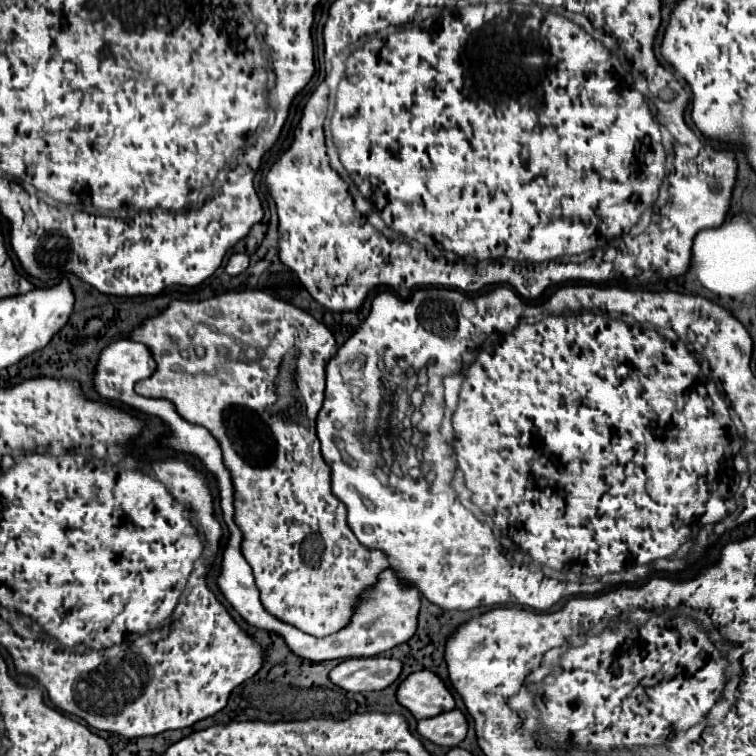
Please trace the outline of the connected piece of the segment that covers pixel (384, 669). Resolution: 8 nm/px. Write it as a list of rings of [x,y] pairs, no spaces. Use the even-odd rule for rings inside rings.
[[[350,658],[330,672],[330,680],[350,692],[370,692],[388,688],[398,680],[400,672],[402,662],[396,658]]]

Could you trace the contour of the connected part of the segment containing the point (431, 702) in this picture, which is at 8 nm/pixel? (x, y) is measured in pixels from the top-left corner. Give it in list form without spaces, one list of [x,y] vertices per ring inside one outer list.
[[[420,670],[410,674],[396,692],[398,702],[408,708],[416,720],[432,718],[436,714],[448,712],[456,708],[456,700],[452,690],[444,684],[444,680],[430,672]]]

